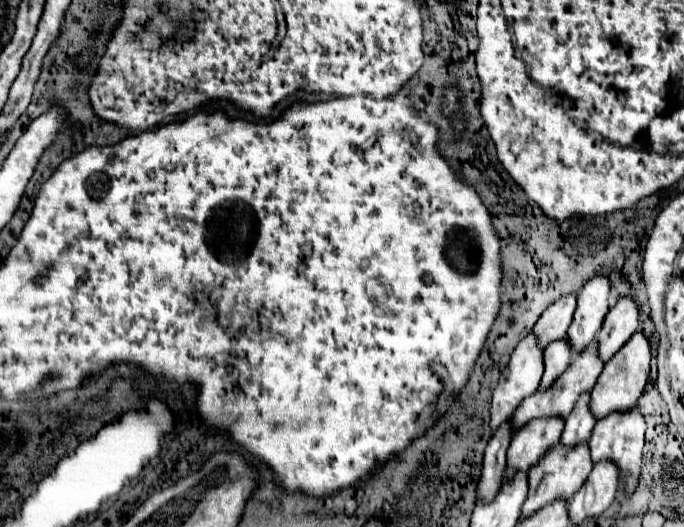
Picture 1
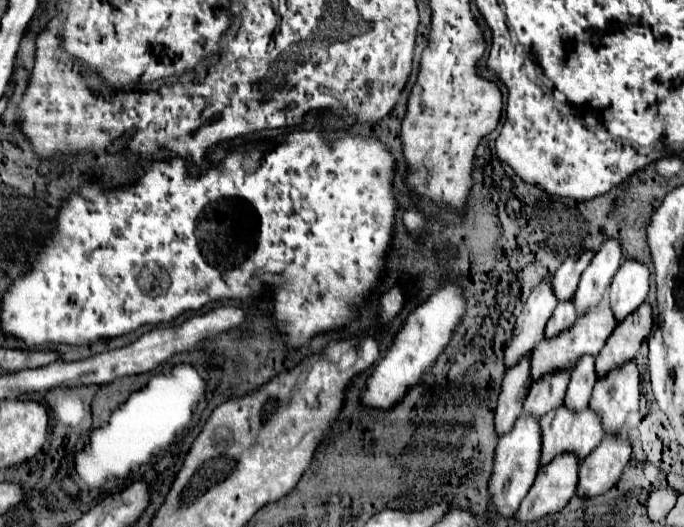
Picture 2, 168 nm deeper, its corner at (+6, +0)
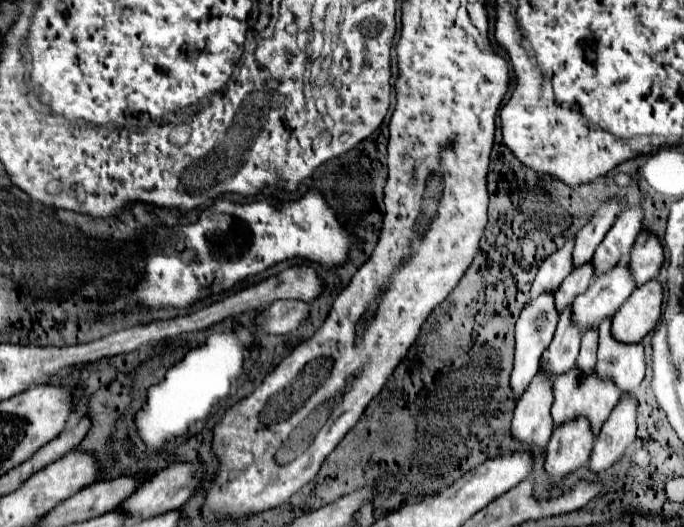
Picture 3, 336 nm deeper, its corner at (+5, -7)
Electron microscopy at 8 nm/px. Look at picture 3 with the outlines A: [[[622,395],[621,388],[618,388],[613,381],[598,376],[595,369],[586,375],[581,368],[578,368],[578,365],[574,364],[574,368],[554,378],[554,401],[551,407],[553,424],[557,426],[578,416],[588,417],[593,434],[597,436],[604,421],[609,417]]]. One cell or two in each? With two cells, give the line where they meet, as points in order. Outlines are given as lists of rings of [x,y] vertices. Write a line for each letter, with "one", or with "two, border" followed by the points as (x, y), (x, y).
A: one

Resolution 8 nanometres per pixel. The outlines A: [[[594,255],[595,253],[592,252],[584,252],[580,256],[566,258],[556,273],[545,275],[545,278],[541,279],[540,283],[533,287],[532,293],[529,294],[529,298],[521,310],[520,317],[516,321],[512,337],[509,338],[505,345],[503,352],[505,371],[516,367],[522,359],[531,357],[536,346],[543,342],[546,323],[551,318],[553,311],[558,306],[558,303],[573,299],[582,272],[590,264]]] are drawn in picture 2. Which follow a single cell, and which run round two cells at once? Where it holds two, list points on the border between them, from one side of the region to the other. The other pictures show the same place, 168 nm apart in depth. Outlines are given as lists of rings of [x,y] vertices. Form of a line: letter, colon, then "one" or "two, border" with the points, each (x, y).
A: two, border (553, 274), (550, 280), (551, 290), (559, 302)

